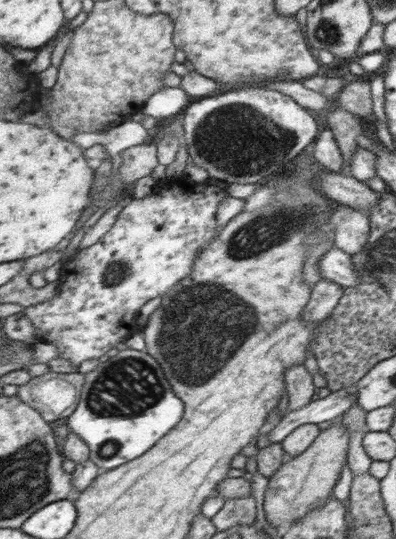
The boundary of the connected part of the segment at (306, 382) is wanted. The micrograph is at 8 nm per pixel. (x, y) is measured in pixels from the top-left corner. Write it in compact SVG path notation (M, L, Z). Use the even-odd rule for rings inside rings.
M301 363L285 370L284 380L285 391L287 391L287 412L301 409L311 401L314 388L311 375L303 368Z

